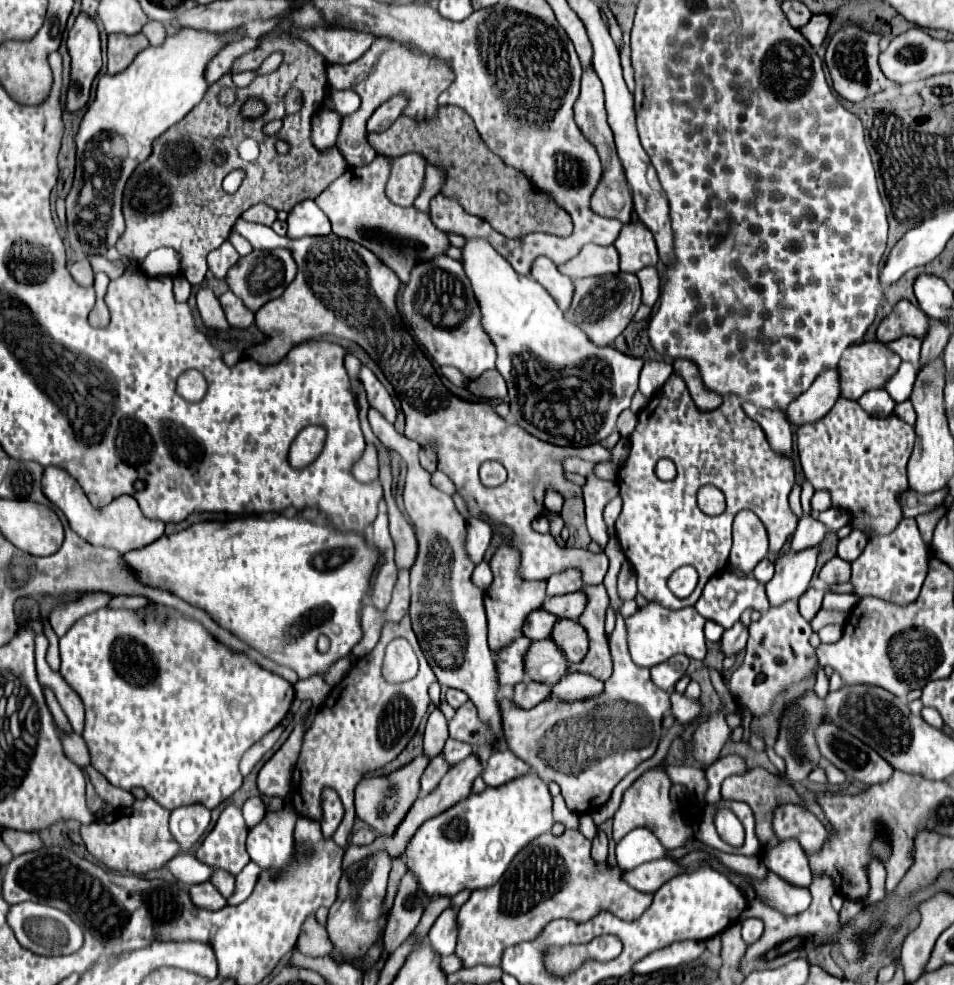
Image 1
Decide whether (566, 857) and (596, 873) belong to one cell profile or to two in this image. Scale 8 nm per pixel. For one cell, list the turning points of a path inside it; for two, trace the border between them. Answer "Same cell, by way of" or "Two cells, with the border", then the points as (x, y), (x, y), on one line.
Same cell, by way of (568, 860)

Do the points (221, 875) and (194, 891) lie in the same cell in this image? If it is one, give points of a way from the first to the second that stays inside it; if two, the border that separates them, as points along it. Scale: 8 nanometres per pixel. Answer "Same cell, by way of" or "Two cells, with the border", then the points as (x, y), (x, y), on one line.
Two cells, with the border (209, 881), (211, 882), (211, 884), (215, 885), (215, 888), (217, 888), (217, 890), (221, 893), (221, 896), (223, 896), (223, 898), (226, 899)

